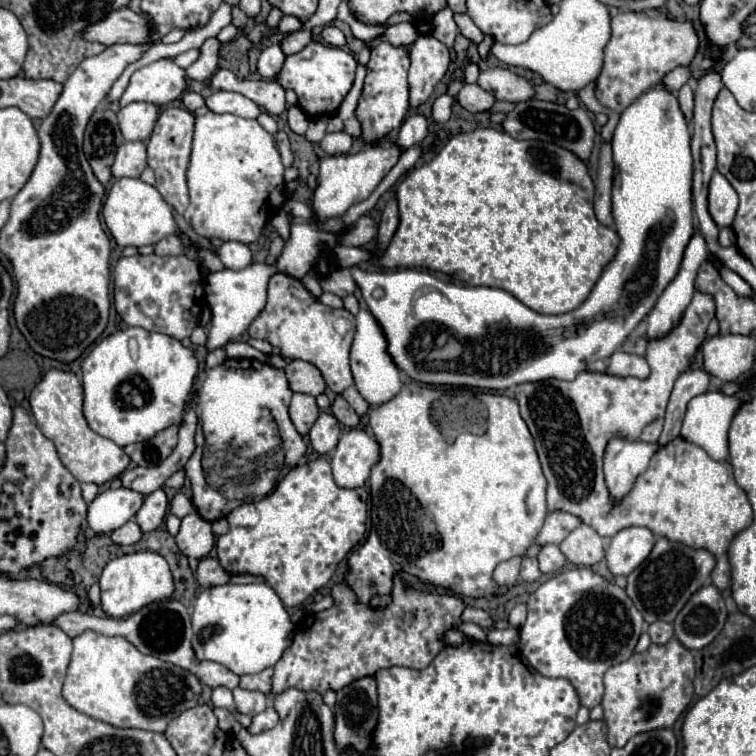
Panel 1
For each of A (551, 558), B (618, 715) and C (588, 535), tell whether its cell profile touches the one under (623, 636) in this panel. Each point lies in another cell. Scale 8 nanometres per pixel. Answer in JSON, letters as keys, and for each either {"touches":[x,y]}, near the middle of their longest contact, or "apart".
{"A":{"touches":[556,572]},"B":{"touches":[605,673]},"C":{"touches":[581,566]}}

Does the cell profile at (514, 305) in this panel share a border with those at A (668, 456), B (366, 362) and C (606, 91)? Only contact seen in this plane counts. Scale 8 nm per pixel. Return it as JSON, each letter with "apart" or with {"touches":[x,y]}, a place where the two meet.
{"A":{"touches":[552,378]},"B":{"touches":[385,340]},"C":{"touches":[639,96]}}

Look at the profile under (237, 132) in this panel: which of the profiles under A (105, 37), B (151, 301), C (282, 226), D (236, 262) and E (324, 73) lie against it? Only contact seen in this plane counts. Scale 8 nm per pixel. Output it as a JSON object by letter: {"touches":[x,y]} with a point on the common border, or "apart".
{"A":"apart","B":"apart","C":{"touches":[272,216]},"D":{"touches":[237,240]},"E":"apart"}

